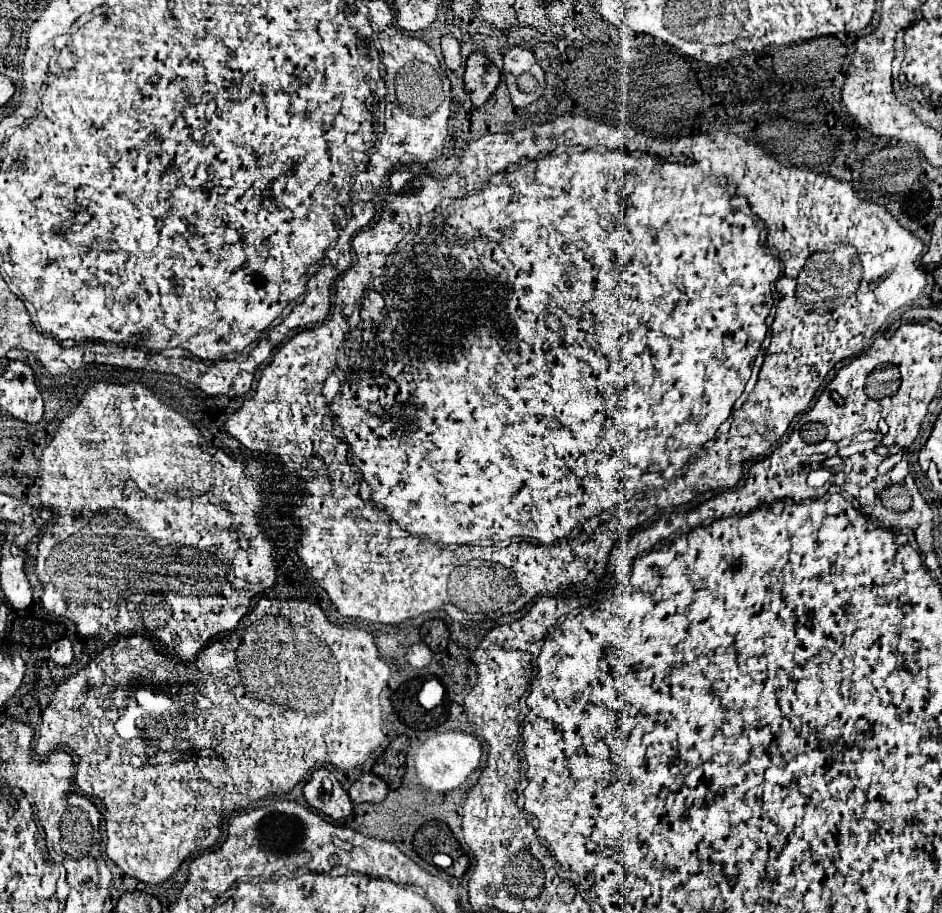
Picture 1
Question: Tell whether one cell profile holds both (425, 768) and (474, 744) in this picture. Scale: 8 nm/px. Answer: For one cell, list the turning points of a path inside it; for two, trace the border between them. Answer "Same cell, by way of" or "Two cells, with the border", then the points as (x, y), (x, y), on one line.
Same cell, by way of (451, 756)

